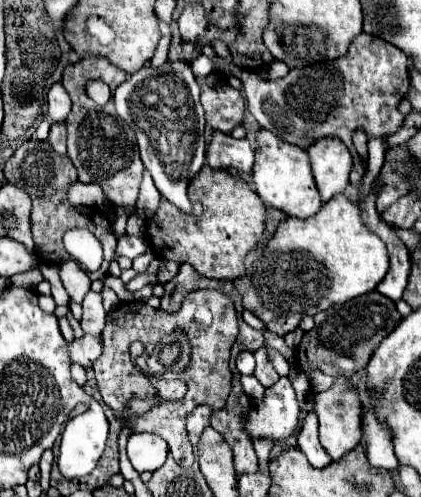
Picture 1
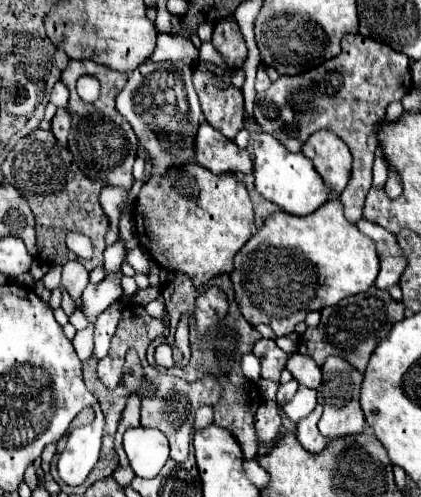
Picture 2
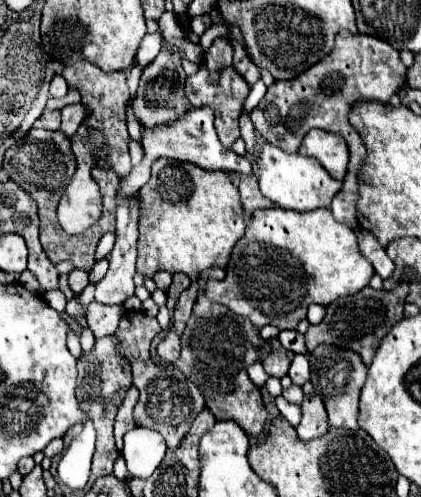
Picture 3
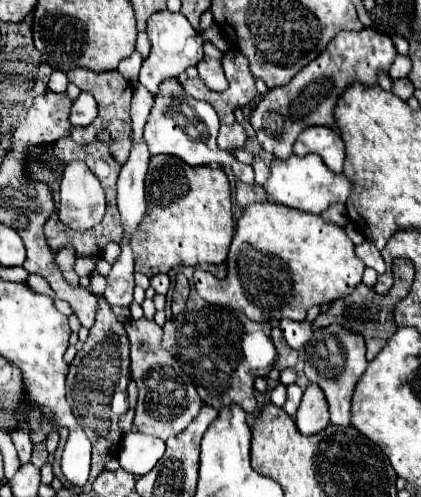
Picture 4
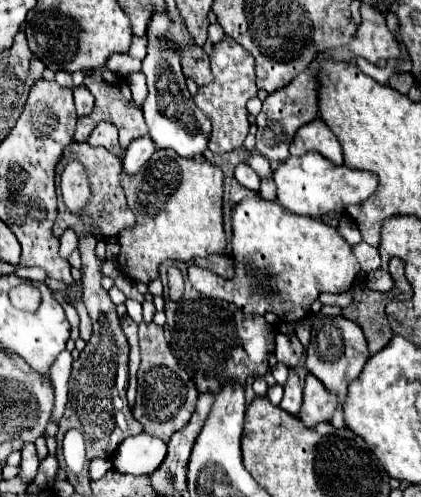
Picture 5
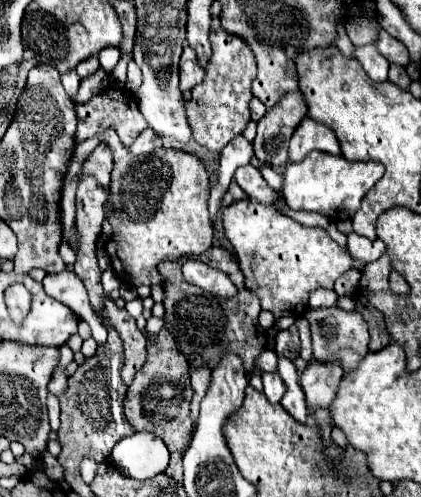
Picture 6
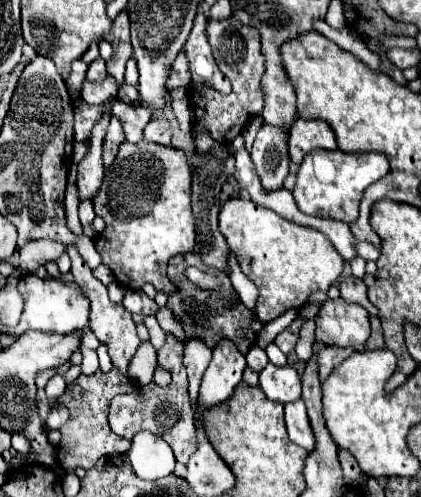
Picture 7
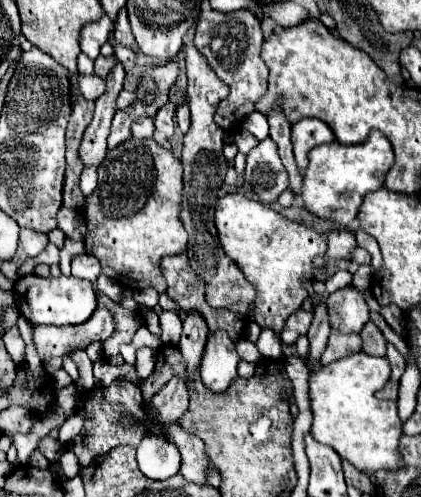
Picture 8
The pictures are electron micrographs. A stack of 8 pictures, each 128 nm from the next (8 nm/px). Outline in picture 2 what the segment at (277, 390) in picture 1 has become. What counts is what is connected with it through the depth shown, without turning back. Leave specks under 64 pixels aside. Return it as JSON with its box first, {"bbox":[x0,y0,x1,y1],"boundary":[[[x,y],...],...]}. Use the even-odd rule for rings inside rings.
{"bbox":[276,380,298,406],"boundary":[[[290,380],[286,384],[280,384],[278,388],[278,394],[276,394],[276,402],[282,406],[282,404],[288,404],[292,398],[294,398],[294,392],[298,388],[298,382],[296,380]]]}

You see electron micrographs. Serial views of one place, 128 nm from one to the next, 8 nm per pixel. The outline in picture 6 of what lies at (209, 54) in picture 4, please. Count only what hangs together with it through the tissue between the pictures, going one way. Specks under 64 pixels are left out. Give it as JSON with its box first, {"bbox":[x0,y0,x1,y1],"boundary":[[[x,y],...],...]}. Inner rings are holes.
{"bbox":[180,46,204,90],"boundary":[[[186,46],[180,58],[180,88],[192,90],[196,84],[200,84],[204,80],[204,68],[200,68],[196,52]]]}

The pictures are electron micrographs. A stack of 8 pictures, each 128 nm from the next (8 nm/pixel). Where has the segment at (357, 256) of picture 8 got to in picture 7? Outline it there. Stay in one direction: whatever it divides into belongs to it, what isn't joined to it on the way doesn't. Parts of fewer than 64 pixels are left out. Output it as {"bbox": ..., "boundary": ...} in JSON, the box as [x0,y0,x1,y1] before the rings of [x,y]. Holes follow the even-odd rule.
{"bbox":[356,240,380,260],"boundary":[[[356,240],[356,254],[364,260],[378,260],[380,256],[380,248],[366,242],[366,240]]]}

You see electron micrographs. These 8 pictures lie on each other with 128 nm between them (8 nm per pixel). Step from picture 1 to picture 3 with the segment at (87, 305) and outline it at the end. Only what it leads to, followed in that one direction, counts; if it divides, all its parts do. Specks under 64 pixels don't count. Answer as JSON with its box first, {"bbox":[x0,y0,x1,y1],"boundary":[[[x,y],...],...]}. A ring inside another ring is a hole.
{"bbox":[94,196,138,304],"boundary":[[[136,196],[132,204],[116,208],[116,244],[110,258],[110,268],[106,276],[94,286],[94,298],[100,304],[124,304],[126,298],[134,294],[134,274],[136,274],[136,240],[138,240],[138,212]]]}

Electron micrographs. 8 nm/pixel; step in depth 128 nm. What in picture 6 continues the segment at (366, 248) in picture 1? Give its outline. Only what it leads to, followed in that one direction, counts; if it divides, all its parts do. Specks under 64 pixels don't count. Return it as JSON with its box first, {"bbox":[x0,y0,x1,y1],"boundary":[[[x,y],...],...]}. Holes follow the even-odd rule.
{"bbox":[182,200,352,318],"boundary":[[[238,200],[224,210],[226,238],[236,250],[240,270],[246,278],[246,288],[260,298],[262,310],[270,310],[276,318],[302,316],[308,308],[308,294],[316,288],[334,288],[334,282],[352,268],[352,256],[348,248],[330,238],[324,228],[302,226],[292,218],[280,214],[274,206],[256,200]],[[194,260],[184,262],[182,274],[190,284],[194,284],[194,286],[198,286],[214,296],[232,298],[238,292],[236,286],[230,282],[230,278],[224,272],[214,270],[210,266],[200,266],[200,262],[194,262]]]}

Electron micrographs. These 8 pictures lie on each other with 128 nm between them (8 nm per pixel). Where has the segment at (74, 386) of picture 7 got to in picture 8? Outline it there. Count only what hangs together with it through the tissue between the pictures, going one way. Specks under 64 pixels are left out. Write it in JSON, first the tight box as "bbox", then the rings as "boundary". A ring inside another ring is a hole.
{"bbox":[66,380,144,466],"boundary":[[[116,380],[110,386],[94,386],[92,390],[86,392],[84,404],[78,406],[78,414],[84,416],[84,428],[74,440],[66,444],[66,448],[78,456],[82,466],[88,466],[96,456],[102,456],[116,446],[136,448],[140,444],[140,440],[144,438],[144,432],[120,432],[120,428],[116,428],[116,416],[118,412],[124,412],[124,410],[128,410],[128,414],[142,416],[142,392],[138,386],[126,380]]]}

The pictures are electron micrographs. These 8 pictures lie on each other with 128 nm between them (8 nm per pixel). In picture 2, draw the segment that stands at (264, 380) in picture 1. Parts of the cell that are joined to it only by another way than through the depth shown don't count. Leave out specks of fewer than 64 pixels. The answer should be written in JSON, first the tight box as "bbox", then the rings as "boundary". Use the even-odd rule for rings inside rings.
{"bbox":[252,338,286,382],"boundary":[[[262,338],[262,340],[258,340],[254,344],[252,354],[262,364],[262,378],[280,382],[280,372],[282,372],[284,364],[286,364],[286,352],[280,350],[274,340],[264,340]]]}

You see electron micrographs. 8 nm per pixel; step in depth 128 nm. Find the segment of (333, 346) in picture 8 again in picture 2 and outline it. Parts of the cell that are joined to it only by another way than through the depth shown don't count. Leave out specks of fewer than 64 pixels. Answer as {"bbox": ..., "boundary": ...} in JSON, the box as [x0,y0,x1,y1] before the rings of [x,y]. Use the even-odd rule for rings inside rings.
{"bbox":[296,404,328,454],"boundary":[[[320,404],[306,416],[298,422],[298,432],[296,432],[296,438],[298,442],[310,452],[310,454],[320,454],[326,446],[328,446],[328,440],[324,440],[324,436],[320,436],[318,432],[318,420],[320,420]]]}

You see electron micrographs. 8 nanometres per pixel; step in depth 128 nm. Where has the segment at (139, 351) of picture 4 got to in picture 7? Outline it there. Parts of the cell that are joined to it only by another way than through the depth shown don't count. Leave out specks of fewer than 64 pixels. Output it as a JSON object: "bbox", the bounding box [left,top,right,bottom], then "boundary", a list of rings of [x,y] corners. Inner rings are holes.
{"bbox":[110,334,196,464],"boundary":[[[166,334],[166,342],[158,350],[158,366],[170,372],[172,376],[170,386],[162,388],[156,382],[150,382],[146,386],[136,386],[130,394],[120,394],[112,398],[110,428],[128,440],[136,432],[148,430],[166,440],[168,446],[174,450],[176,460],[186,464],[190,454],[196,450],[196,428],[194,428],[194,410],[188,400],[188,376],[184,372],[182,354],[184,354],[184,342],[180,342],[174,334]]]}

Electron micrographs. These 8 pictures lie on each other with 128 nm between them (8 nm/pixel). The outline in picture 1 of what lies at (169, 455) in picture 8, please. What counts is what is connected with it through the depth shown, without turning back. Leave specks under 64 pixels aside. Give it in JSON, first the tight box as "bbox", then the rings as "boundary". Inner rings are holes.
{"bbox":[128,434,168,472],"boundary":[[[132,434],[128,438],[128,458],[138,472],[158,470],[168,454],[168,444],[160,436]]]}

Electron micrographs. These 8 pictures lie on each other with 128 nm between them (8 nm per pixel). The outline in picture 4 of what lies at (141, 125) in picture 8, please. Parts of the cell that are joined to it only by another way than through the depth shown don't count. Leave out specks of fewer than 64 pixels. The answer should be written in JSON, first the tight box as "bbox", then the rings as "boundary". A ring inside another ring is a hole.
{"bbox":[66,68,132,164],"boundary":[[[74,68],[74,70],[68,70],[66,76],[80,90],[90,92],[96,98],[96,102],[98,102],[98,116],[96,116],[96,120],[88,128],[72,128],[72,134],[70,134],[72,140],[76,144],[88,144],[92,140],[98,140],[98,132],[100,130],[106,130],[110,134],[110,142],[108,142],[110,154],[114,156],[114,160],[118,164],[124,164],[128,160],[128,152],[132,148],[132,144],[130,144],[130,128],[132,128],[132,124],[130,124],[130,100],[132,100],[132,86],[124,80],[124,76],[118,70],[94,72],[94,70],[88,70],[88,68]]]}

